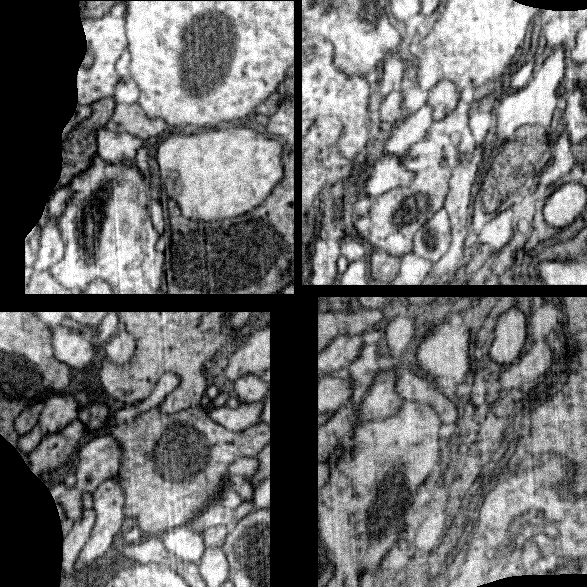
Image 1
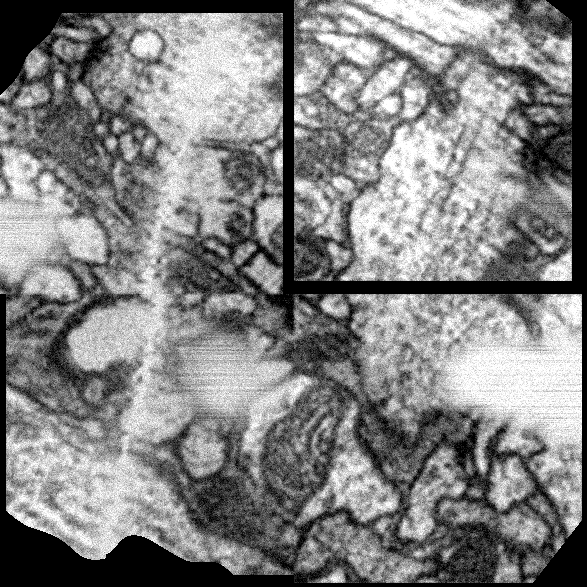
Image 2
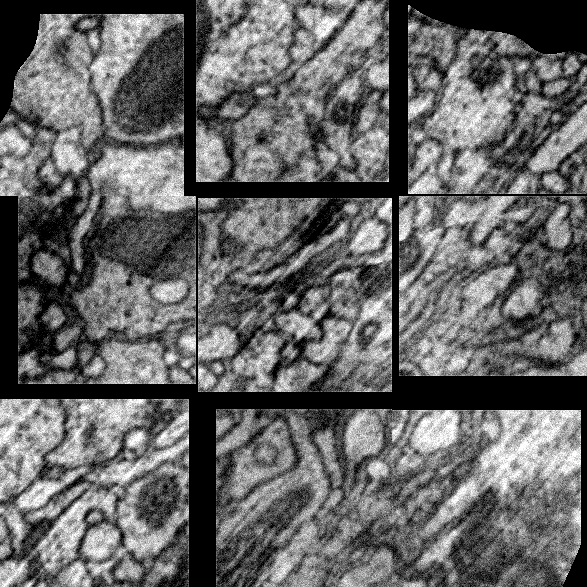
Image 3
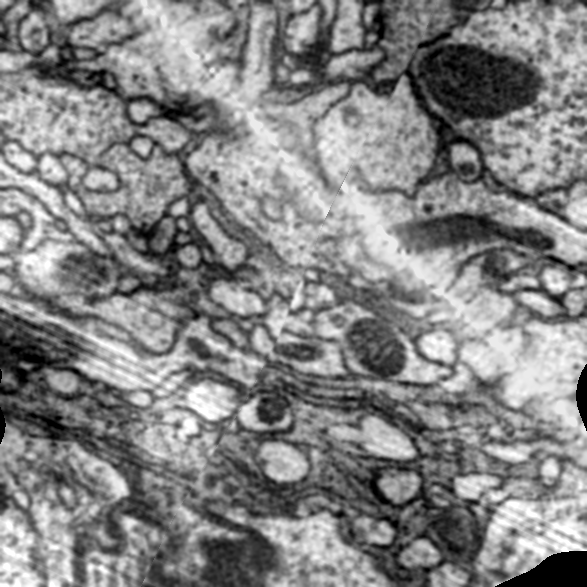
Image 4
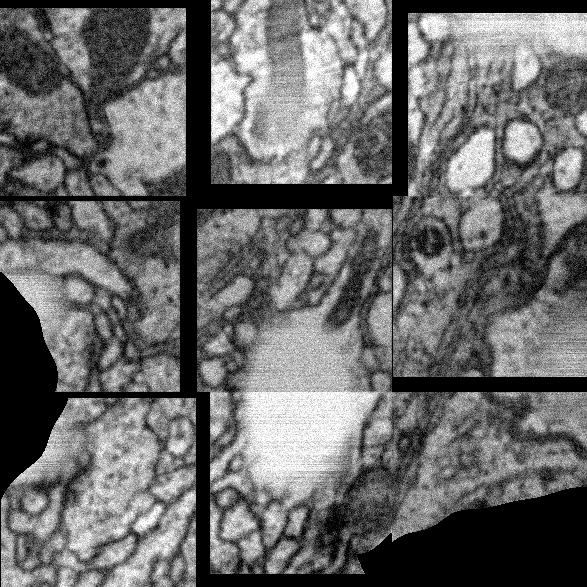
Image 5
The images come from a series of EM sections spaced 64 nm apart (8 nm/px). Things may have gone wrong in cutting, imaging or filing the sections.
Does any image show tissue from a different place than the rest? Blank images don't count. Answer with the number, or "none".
2

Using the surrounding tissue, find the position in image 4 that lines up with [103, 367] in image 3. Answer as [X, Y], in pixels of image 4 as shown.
[143, 148]

